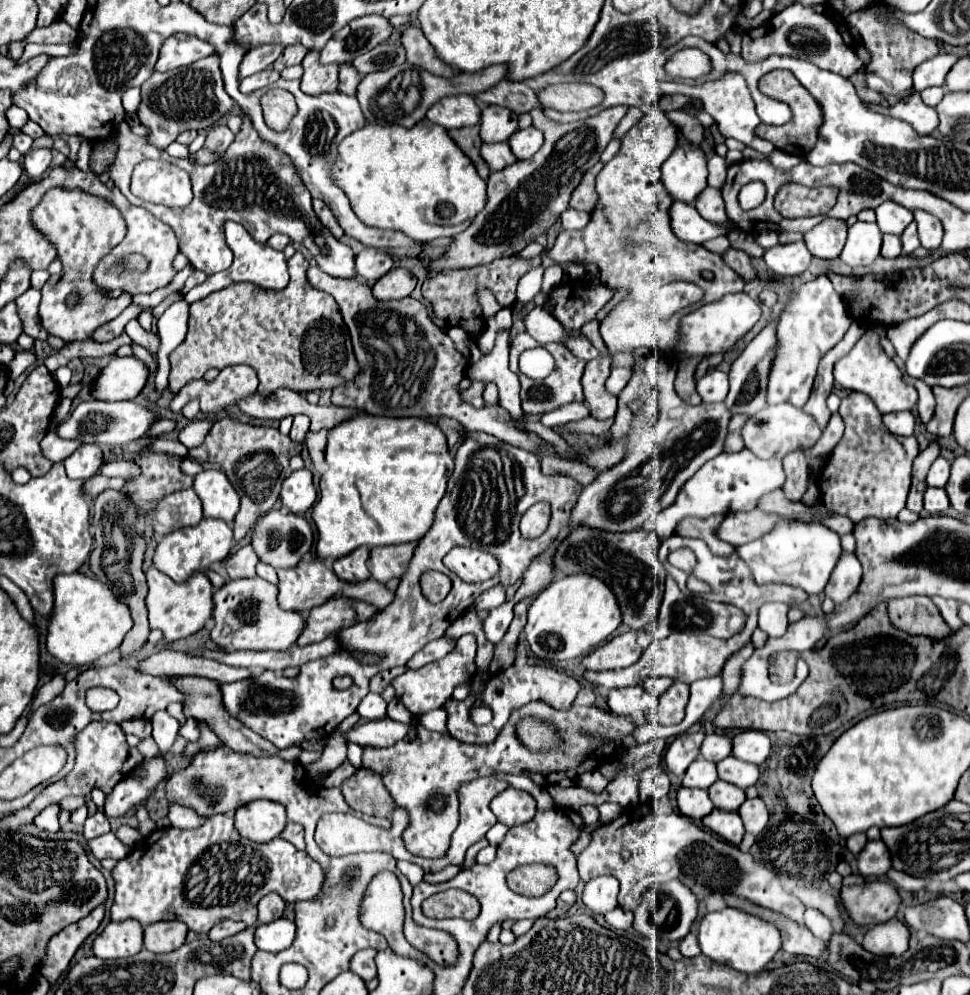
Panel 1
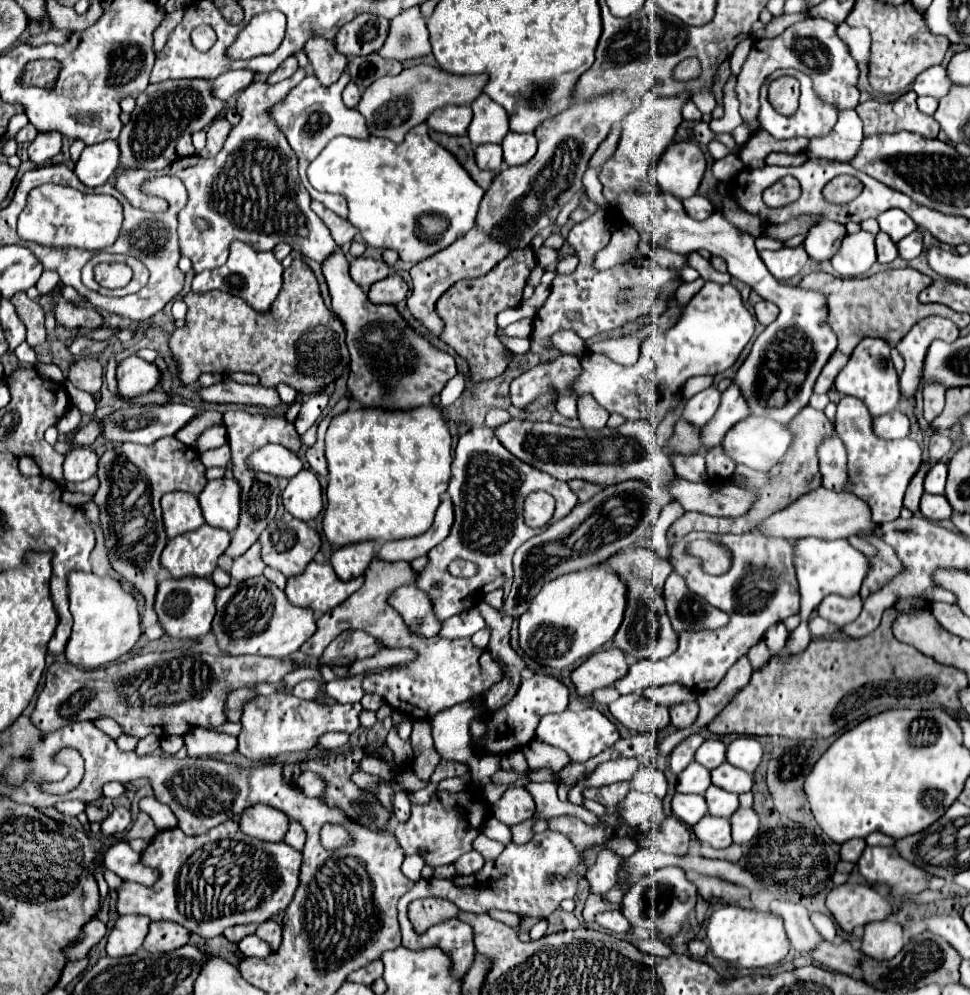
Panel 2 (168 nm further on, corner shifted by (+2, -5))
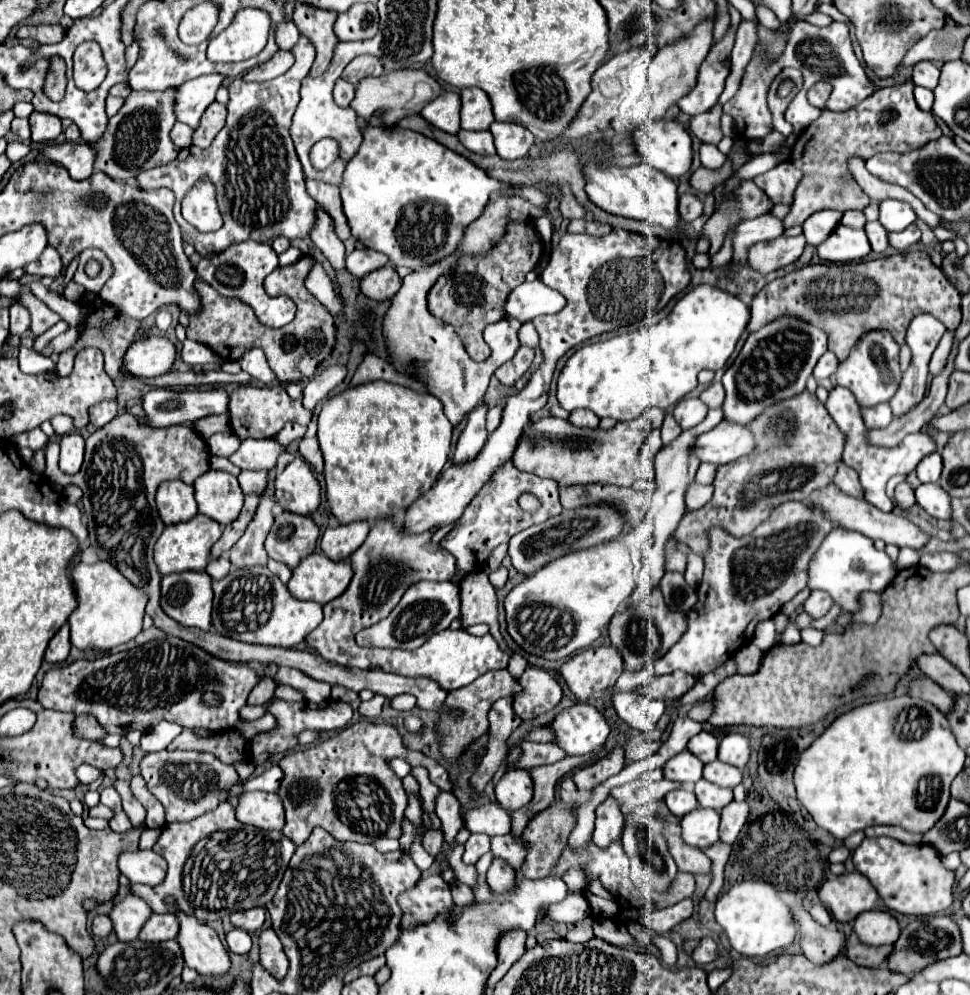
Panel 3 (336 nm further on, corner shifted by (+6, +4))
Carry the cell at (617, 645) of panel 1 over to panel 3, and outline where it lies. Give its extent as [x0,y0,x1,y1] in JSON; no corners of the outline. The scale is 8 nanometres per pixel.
[560,647,622,701]

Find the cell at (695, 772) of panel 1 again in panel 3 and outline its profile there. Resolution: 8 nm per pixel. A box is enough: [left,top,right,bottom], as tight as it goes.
[664,749,704,783]

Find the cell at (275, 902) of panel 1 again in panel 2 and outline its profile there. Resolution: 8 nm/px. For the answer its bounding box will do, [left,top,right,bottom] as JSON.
[256,920,282,952]

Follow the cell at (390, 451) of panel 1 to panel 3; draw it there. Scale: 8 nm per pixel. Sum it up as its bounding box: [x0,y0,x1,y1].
[318,381,452,561]

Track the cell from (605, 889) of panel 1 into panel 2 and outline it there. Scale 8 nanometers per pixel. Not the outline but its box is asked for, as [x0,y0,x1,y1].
[586,850,622,894]

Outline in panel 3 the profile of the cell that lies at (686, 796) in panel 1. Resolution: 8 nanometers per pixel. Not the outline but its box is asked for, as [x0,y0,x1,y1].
[664,787,698,817]

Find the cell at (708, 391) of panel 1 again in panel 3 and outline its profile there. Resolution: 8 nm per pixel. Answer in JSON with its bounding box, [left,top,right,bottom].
[674,395,708,429]

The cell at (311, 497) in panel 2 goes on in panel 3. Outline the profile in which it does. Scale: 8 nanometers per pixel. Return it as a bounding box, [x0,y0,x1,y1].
[276,457,320,515]

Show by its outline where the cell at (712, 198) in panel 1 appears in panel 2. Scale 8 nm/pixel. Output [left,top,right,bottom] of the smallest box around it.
[682,194,714,220]

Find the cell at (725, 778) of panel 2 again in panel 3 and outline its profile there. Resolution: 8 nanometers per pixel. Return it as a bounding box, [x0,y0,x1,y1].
[704,761,742,787]

